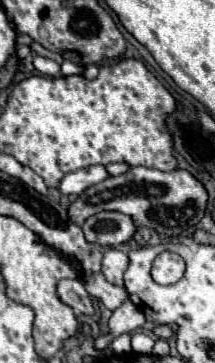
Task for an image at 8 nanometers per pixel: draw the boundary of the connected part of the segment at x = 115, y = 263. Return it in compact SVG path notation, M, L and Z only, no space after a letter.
M107 248L103 254L103 268L101 272L105 274L105 278L115 284L115 286L123 286L123 274L129 266L129 256L121 250L115 248Z

